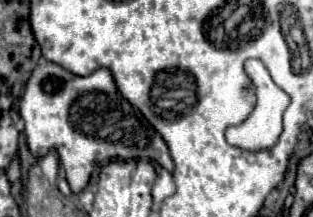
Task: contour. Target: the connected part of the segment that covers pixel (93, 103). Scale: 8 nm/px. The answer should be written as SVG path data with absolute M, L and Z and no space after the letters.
M52 62L38 64L20 98L20 116L26 124L24 134L26 134L26 144L28 144L30 154L36 158L42 158L48 154L48 150L56 150L60 156L60 166L64 168L66 180L74 194L78 194L88 184L94 166L100 164L102 158L106 158L106 160L110 160L110 158L154 160L168 172L174 170L174 162L170 158L166 142L134 106L130 110L130 102L118 94L108 68L98 68L88 76L76 76Z

